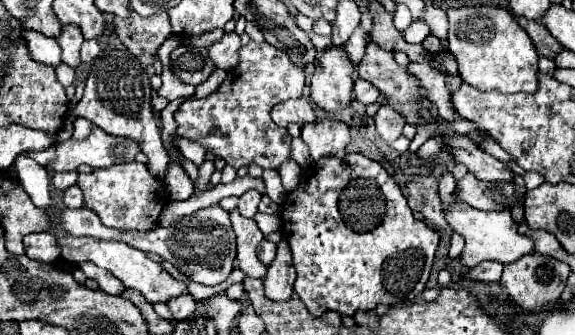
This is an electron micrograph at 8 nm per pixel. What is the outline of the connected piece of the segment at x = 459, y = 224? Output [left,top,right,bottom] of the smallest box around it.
[445,202,535,268]

